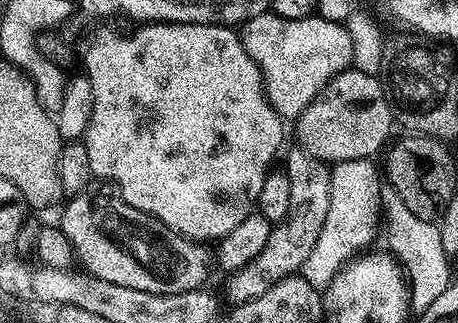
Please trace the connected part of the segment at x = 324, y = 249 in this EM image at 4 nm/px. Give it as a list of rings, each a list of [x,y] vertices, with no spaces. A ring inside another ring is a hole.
[[[367,159],[348,160],[332,165],[329,174],[331,188],[327,222],[323,222],[323,230],[319,230],[319,242],[315,242],[315,250],[307,254],[307,262],[300,271],[307,282],[327,286],[342,264],[368,249],[377,232],[379,236],[379,225],[382,223],[380,188],[383,178],[378,165],[376,168],[373,163],[372,159]]]

